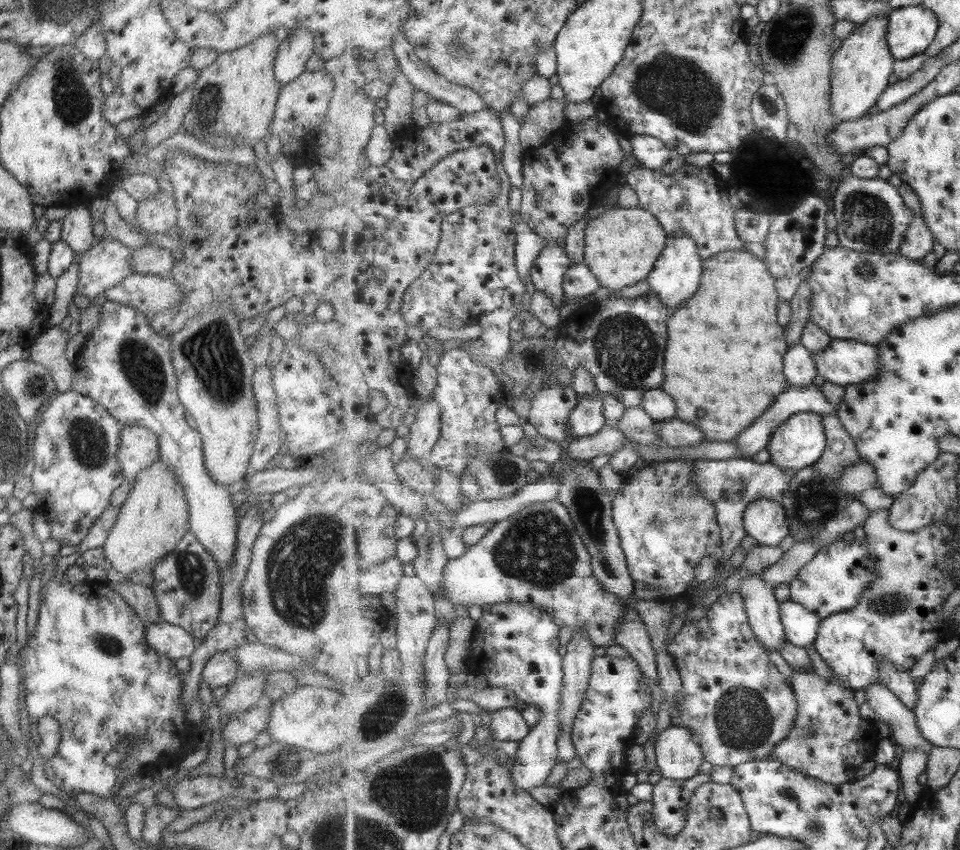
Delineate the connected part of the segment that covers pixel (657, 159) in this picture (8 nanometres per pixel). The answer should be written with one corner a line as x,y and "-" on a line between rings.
634,135
630,137
633,154
640,166
660,170
672,160
672,150
656,136

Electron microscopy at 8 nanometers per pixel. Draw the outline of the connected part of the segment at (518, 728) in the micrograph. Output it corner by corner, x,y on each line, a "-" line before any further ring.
509,707
491,714
489,730
495,740
514,740
520,743
531,728
522,712
515,707

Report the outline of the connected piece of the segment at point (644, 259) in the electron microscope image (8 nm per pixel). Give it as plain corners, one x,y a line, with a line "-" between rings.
641,207
610,208
588,220
584,262
592,269
597,280
600,280
601,286
619,292
625,286
648,280
665,250
668,237
664,225
652,212

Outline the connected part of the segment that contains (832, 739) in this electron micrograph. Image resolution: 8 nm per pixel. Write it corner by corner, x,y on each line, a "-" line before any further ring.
814,668
810,672
793,670
791,683
800,704
800,714
792,733
776,745
772,758
779,759
805,776
829,784
843,784
857,780
861,764
874,758
880,741
874,720
865,720
855,702
855,689
836,678
823,678

